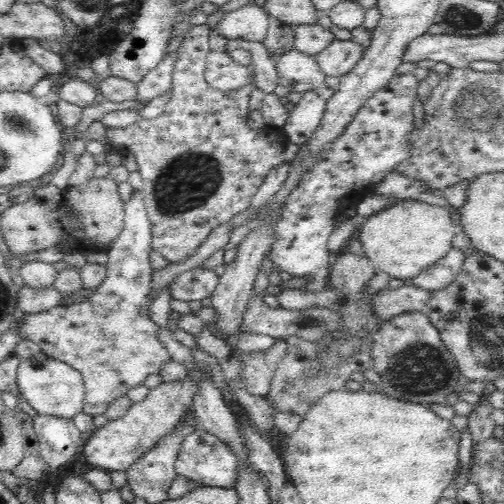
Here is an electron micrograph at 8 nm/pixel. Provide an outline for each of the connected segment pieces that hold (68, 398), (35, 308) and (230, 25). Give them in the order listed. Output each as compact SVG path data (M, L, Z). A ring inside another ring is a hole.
M43 351L32 358L21 358L16 370L17 385L22 397L38 415L52 415L72 419L83 410L84 379L75 368L56 360Z
M25 284L17 294L17 311L27 314L38 314L57 307L64 298L55 286L34 290L29 284Z
M248 4L226 13L216 32L225 39L264 42L271 18L262 8Z

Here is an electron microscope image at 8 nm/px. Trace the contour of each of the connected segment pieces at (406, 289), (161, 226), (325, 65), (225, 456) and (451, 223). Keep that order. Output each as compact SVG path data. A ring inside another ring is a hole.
M416 285L386 288L372 296L371 312L384 321L402 313L420 312L426 306L430 295L430 291Z
M192 26L184 37L184 41L177 50L177 61L174 65L173 79L172 79L172 98L164 108L164 113L154 119L140 119L134 124L128 125L126 128L106 128L106 137L111 142L111 148L113 152L123 155L124 152L132 153L136 157L136 163L138 163L139 170L143 180L142 191L144 193L144 202L146 203L146 210L148 218L152 223L152 236L151 236L151 248L158 252L163 258L166 258L170 263L182 263L184 260L194 256L199 246L207 239L208 234L219 227L221 224L227 223L230 218L240 214L249 208L254 194L258 192L259 186L262 186L264 178L268 176L268 172L272 168L284 164L284 150L289 144L288 137L284 134L281 127L264 127L262 129L252 129L248 126L248 114L251 112L249 101L254 88L257 86L254 82L245 84L242 88L233 91L222 91L210 86L210 83L204 79L205 72L205 58L208 52L211 50L209 47L209 26Z
M336 39L328 48L315 54L315 59L327 77L340 77L362 60L364 52L364 48L353 40Z
M196 428L184 440L176 458L175 472L208 488L233 488L239 478L239 460L220 438L202 428Z
M405 199L361 221L356 236L361 240L365 258L377 272L388 273L390 278L414 278L431 264L438 262L452 249L452 242L459 227L454 210L419 200Z

